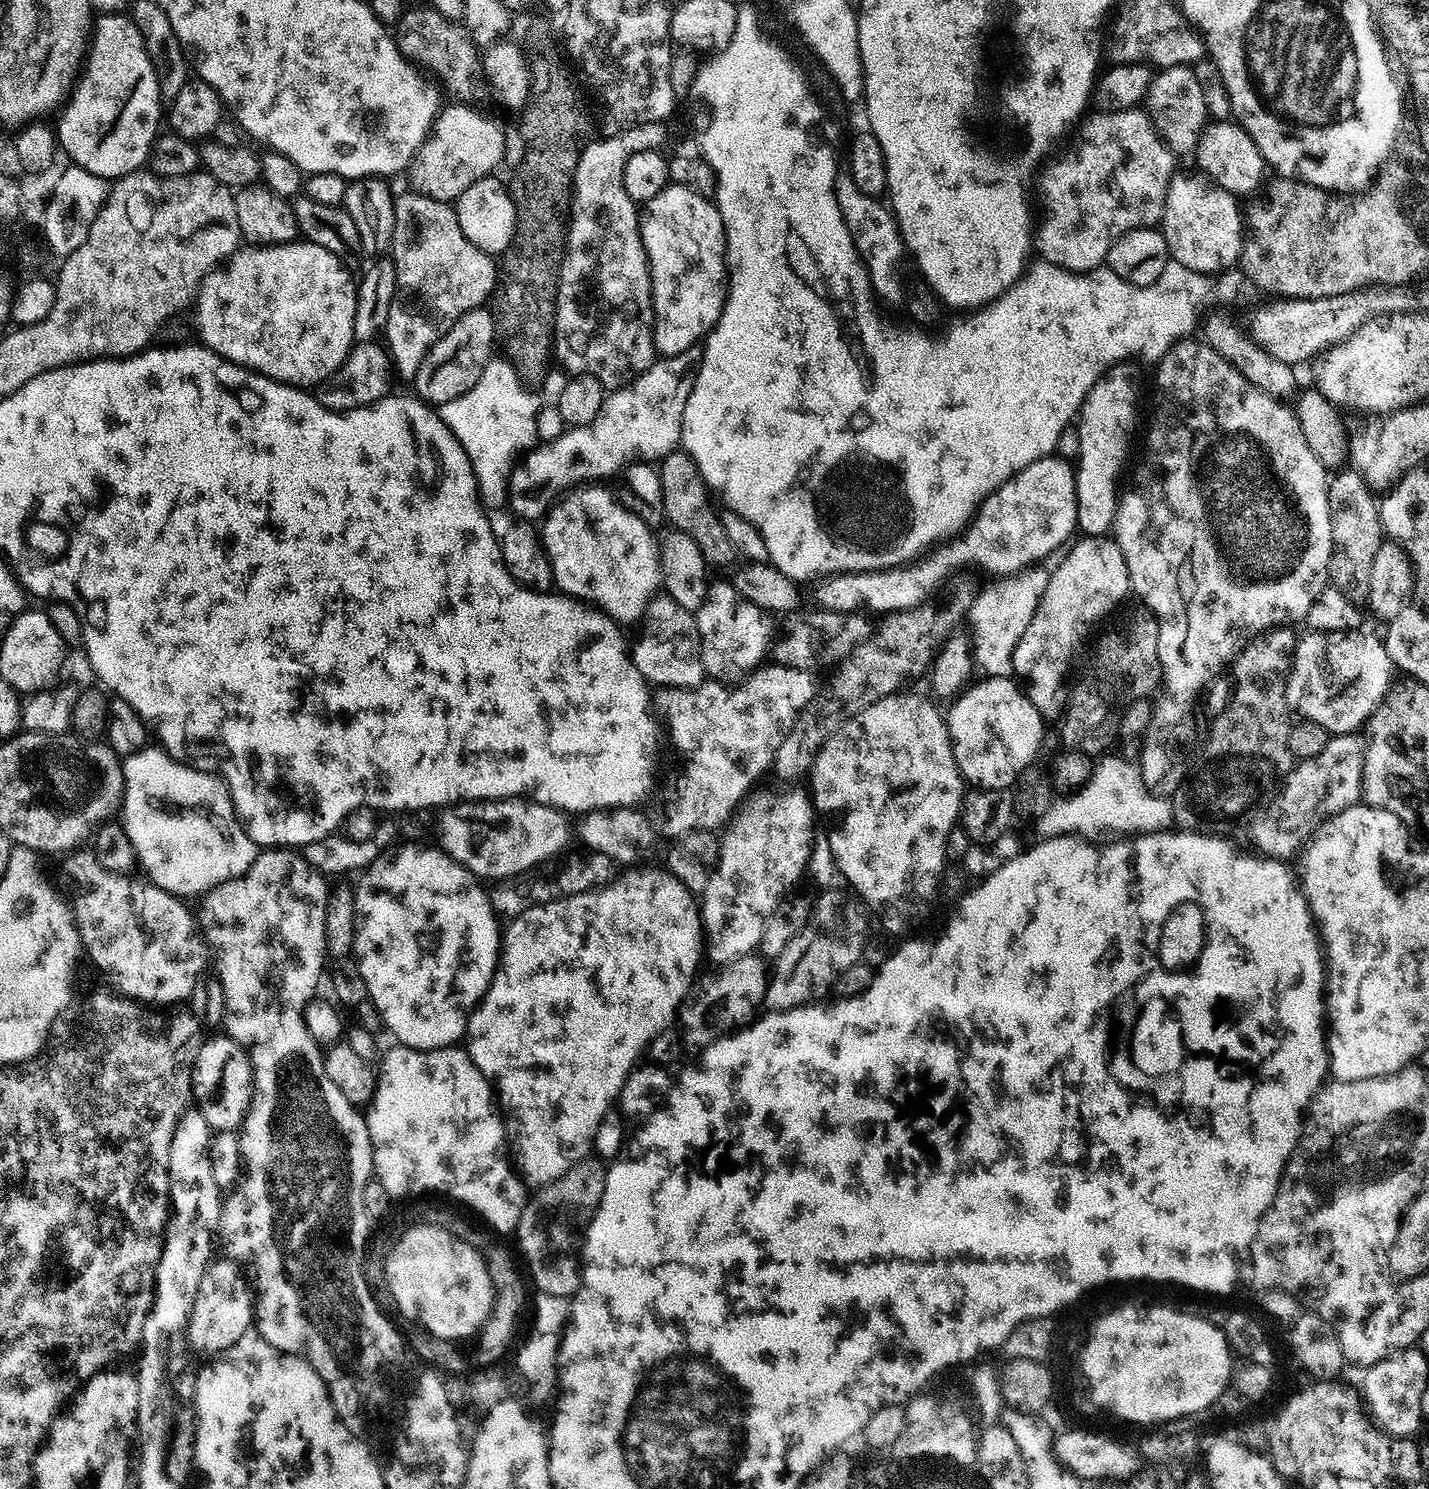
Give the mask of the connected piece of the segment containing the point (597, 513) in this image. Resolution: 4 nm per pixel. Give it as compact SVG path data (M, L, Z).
M580 486L575 490L569 491L567 494L561 495L543 517L542 525L544 524L544 528L541 527L539 529L539 534L544 545L544 552L548 555L548 561L552 567L552 578L555 587L559 589L563 595L582 600L586 604L591 604L592 607L600 609L601 612L605 612L607 616L611 616L613 620L619 622L621 625L629 626L628 624L634 620L639 621L641 619L649 600L661 587L660 550L657 537L652 537L653 529L645 523L640 516L635 516L628 508L624 507L624 505L617 500L613 489L611 492L610 489L604 487L608 486Z

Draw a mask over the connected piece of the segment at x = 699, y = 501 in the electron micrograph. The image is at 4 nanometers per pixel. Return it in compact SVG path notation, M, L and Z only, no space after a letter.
M677 450L666 454L664 459L659 461L658 471L664 491L662 494L664 520L672 523L671 527L675 531L690 534L694 542L698 542L698 550L702 550L704 563L713 569L724 568L731 560L735 561L736 551L730 538L726 538L726 530L720 521L720 512L712 509L712 504L708 501L710 489L704 483L698 466L689 458L687 452Z

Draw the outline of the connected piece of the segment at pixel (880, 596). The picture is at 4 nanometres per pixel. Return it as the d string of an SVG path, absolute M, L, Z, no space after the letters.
M1055 454L1044 456L1038 462L1030 462L1030 466L990 493L977 508L962 538L953 538L923 558L899 568L842 572L839 576L821 579L815 585L816 600L820 603L817 605L826 612L860 612L865 604L869 613L879 614L917 608L931 597L928 595L940 583L943 585L949 577L966 570L964 568L970 564L978 564L993 572L991 575L996 578L1009 576L1047 561L1051 551L1060 543L1071 541L1072 532L1076 531L1076 474L1073 465Z

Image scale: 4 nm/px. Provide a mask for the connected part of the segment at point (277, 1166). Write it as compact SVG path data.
M281 846L271 850L264 850L257 855L242 875L233 880L222 882L204 893L199 901L198 927L204 938L210 960L216 963L214 975L222 982L222 994L226 994L226 1010L224 1011L223 1031L235 1040L241 1048L246 1050L248 1063L252 1069L252 1091L248 1102L248 1111L244 1113L244 1122L238 1129L240 1137L240 1159L242 1161L242 1175L234 1190L223 1197L220 1205L220 1230L218 1233L218 1248L225 1257L233 1260L245 1269L252 1268L250 1284L254 1289L254 1328L261 1338L270 1342L278 1351L291 1356L300 1356L308 1361L310 1367L316 1371L318 1378L326 1386L336 1411L336 1417L357 1434L363 1433L363 1428L379 1414L388 1400L388 1387L392 1384L392 1371L400 1360L400 1355L406 1352L406 1340L402 1332L387 1320L386 1312L379 1308L367 1286L364 1277L364 1261L366 1249L369 1247L368 1227L370 1221L366 1214L366 1206L362 1203L362 1190L366 1190L369 1180L373 1179L372 1143L370 1130L365 1113L359 1107L342 1095L342 1090L326 1078L324 1069L324 1052L321 1045L310 1038L310 1030L306 1030L304 1021L304 1007L317 995L316 987L320 984L320 975L324 972L326 961L326 906L330 891L329 881L320 872L315 872L303 858L299 851L289 850Z

